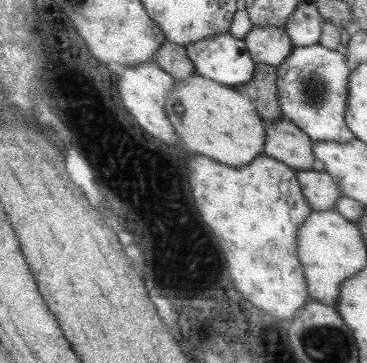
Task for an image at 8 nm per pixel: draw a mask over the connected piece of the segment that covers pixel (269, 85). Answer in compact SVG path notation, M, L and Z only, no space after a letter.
M257 64L253 81L235 86L234 89L253 100L263 119L275 121L287 118L281 109L278 85L278 68L274 65Z

